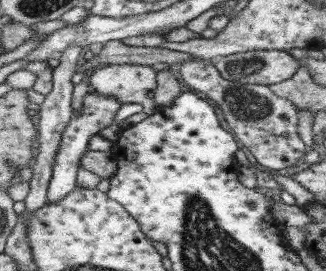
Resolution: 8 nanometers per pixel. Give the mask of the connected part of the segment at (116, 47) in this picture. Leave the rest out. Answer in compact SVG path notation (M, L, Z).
M111 40L103 43L101 52L91 60L81 60L77 66L78 73L88 76L97 68L113 64L147 64L165 62L168 66L177 66L183 61L195 59L195 56L187 52L175 52L175 50L161 49L161 47L127 46L121 40Z

